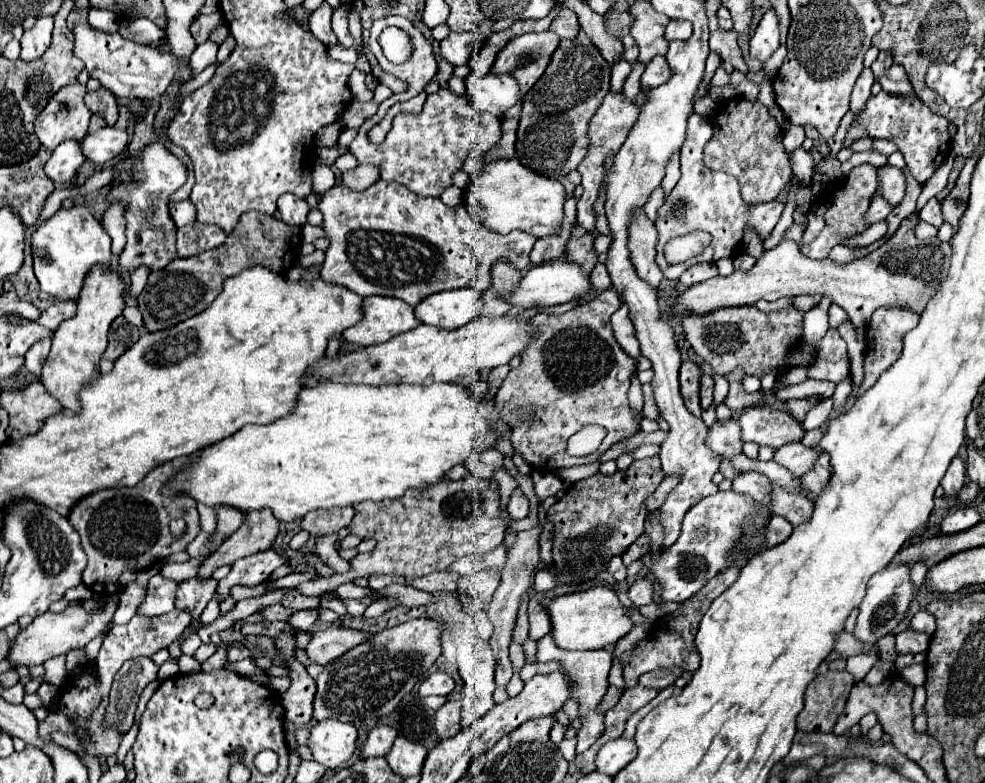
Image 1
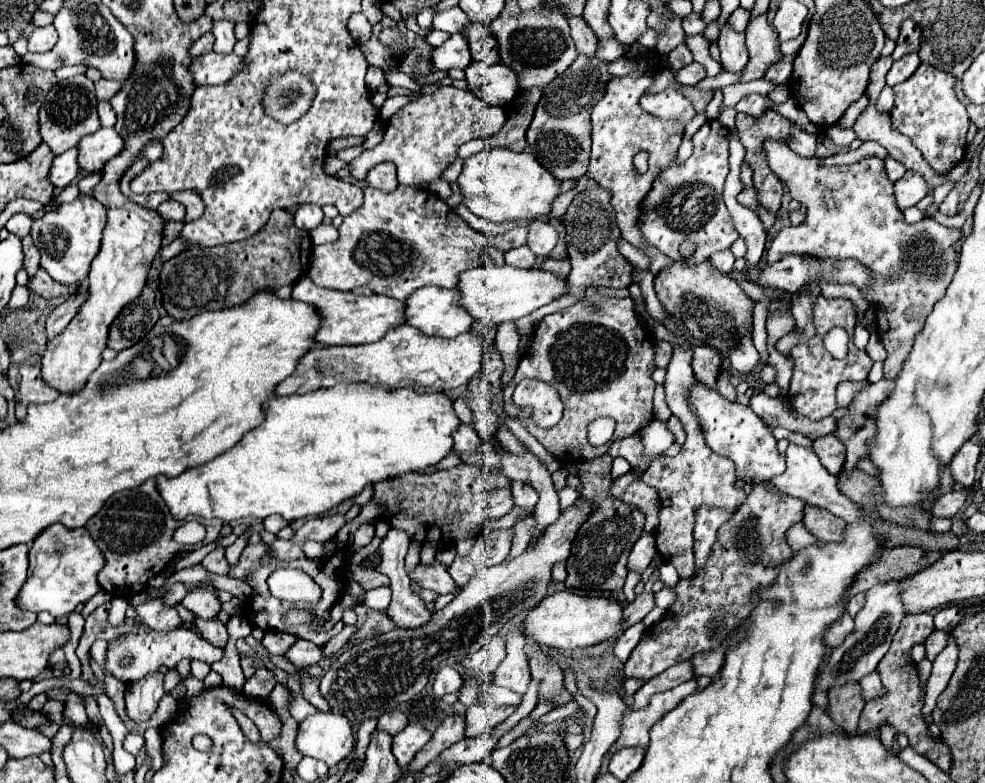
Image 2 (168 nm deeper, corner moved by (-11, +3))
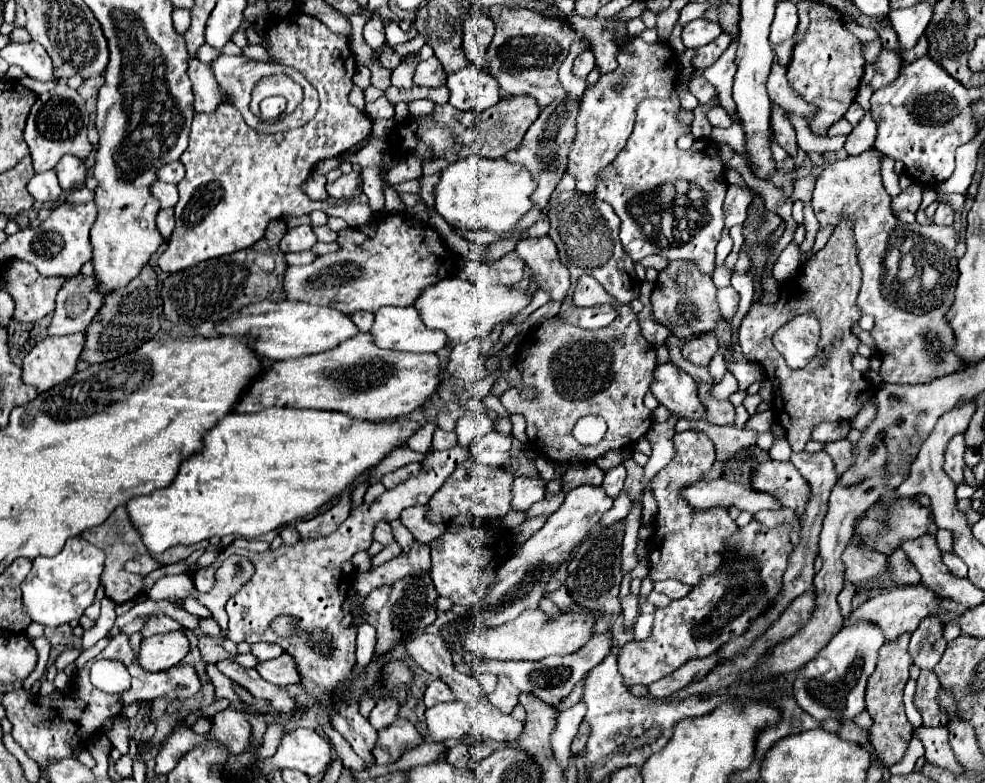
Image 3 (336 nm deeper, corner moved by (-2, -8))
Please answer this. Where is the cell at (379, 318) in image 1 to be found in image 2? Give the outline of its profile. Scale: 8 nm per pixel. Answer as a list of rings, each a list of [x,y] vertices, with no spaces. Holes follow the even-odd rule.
[[[302,276],[294,284],[292,298],[304,300],[310,304],[316,304],[318,312],[322,314],[324,322],[320,332],[316,334],[316,340],[320,344],[328,346],[340,346],[340,344],[366,344],[366,342],[378,342],[388,330],[394,326],[406,324],[406,306],[402,300],[392,300],[384,294],[370,294],[370,296],[358,296],[354,292],[338,292],[328,290],[322,286],[316,286],[308,276]]]

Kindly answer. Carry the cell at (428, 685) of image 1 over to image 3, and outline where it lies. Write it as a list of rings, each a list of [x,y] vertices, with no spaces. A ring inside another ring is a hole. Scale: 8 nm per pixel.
[[[441,679],[429,683],[425,691],[425,707],[433,707],[437,703],[451,703],[451,701],[455,701],[455,695],[447,683],[443,683]]]

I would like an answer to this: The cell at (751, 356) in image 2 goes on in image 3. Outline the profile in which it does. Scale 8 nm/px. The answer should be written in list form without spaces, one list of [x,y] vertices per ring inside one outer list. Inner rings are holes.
[[[729,285],[723,289],[717,289],[717,301],[719,301],[719,309],[721,315],[725,317],[725,321],[731,321],[735,317],[735,309],[739,303],[739,293]]]

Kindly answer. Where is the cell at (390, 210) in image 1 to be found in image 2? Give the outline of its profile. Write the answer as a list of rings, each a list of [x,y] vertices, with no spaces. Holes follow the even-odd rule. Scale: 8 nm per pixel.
[[[402,184],[394,192],[380,192],[366,186],[362,206],[344,216],[338,232],[340,238],[334,244],[314,246],[312,270],[308,276],[318,286],[332,290],[368,286],[372,292],[396,300],[404,300],[424,286],[456,288],[458,276],[464,270],[484,264],[500,266],[504,252],[524,246],[528,238],[526,226],[516,226],[496,236],[484,236],[430,190]]]

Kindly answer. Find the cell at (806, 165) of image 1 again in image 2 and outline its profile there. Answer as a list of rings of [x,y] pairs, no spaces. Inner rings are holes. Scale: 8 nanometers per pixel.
[[[792,126],[788,146],[792,152],[800,154],[802,158],[812,158],[816,154],[816,136],[808,134],[804,130],[796,130],[796,126]]]

